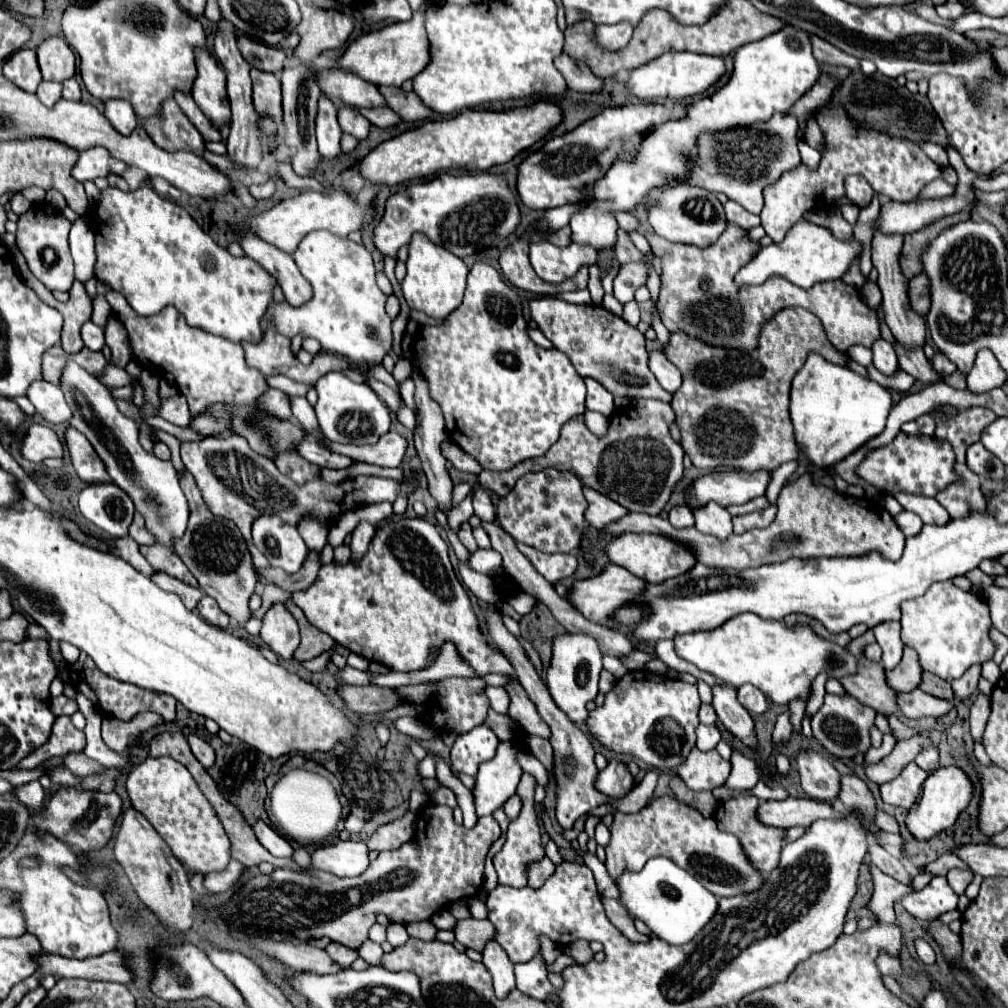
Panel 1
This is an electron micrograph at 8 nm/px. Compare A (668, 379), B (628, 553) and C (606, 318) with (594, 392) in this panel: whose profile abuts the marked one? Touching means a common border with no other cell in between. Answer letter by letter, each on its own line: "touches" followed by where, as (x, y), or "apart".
A: apart
B: apart
C: touches (601, 384)

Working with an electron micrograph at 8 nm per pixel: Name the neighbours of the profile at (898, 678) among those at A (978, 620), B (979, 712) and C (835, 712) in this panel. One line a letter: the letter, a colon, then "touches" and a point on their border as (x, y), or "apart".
A: touches (917, 655)
B: apart
C: apart

